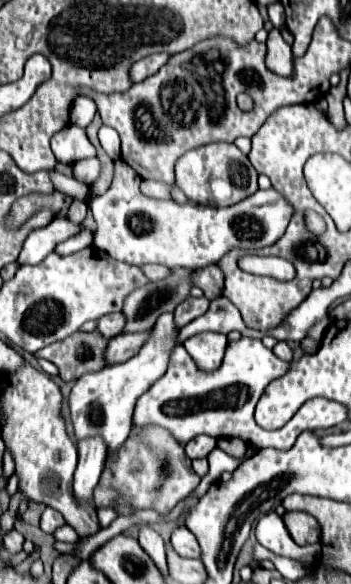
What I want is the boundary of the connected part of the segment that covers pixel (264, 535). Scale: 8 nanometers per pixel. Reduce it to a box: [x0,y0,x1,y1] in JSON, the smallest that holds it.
[256,510,320,564]

